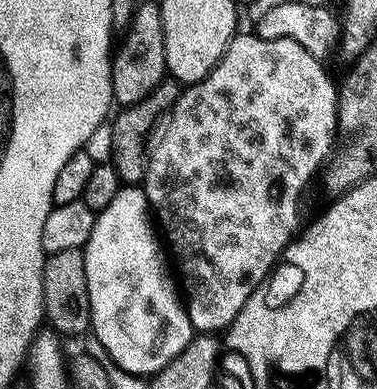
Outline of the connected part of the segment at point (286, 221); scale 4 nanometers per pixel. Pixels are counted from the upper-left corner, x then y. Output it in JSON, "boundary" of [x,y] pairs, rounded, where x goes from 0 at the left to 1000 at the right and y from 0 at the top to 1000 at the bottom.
{"boundary":[[[674,82],[634,85],[610,108],[605,134],[584,154],[578,172],[538,211],[523,211],[517,221],[485,229],[477,257],[462,270],[456,301],[432,311],[398,350],[382,470],[387,509],[398,517],[406,558],[446,625],[448,650],[456,663],[456,650],[462,650],[462,663],[472,671],[469,702],[477,707],[480,733],[483,725],[493,733],[488,766],[499,779],[504,828],[528,861],[578,864],[607,851],[621,835],[626,812],[637,812],[647,781],[658,781],[663,763],[714,717],[706,712],[714,710],[716,692],[735,679],[737,663],[743,674],[769,625],[793,609],[790,578],[801,571],[801,496],[820,483],[822,465],[841,447],[846,455],[857,445],[859,429],[873,419],[891,383],[897,350],[902,231],[891,211],[886,221],[873,185],[854,170],[862,167],[846,149],[828,144],[828,134],[796,123],[796,113],[775,103],[700,103]]]}

